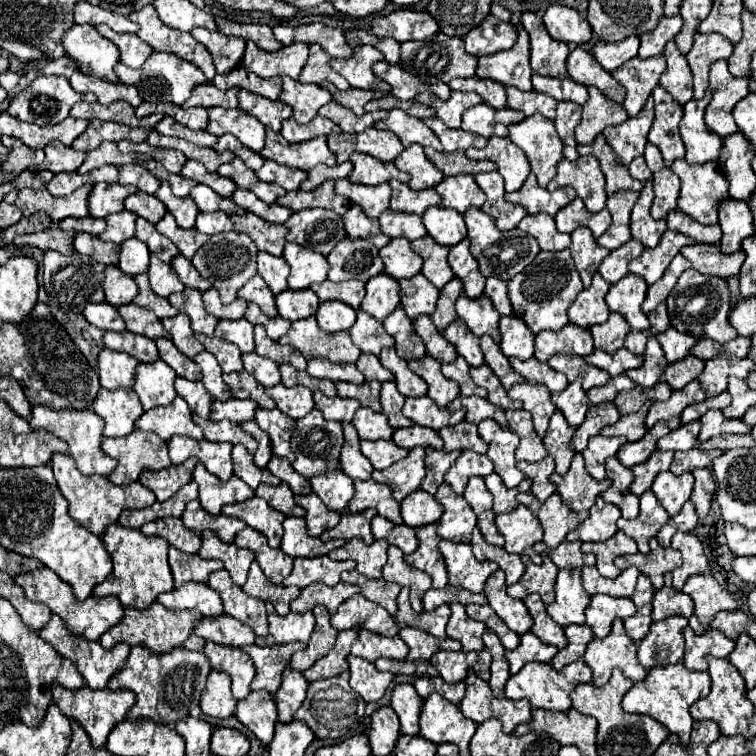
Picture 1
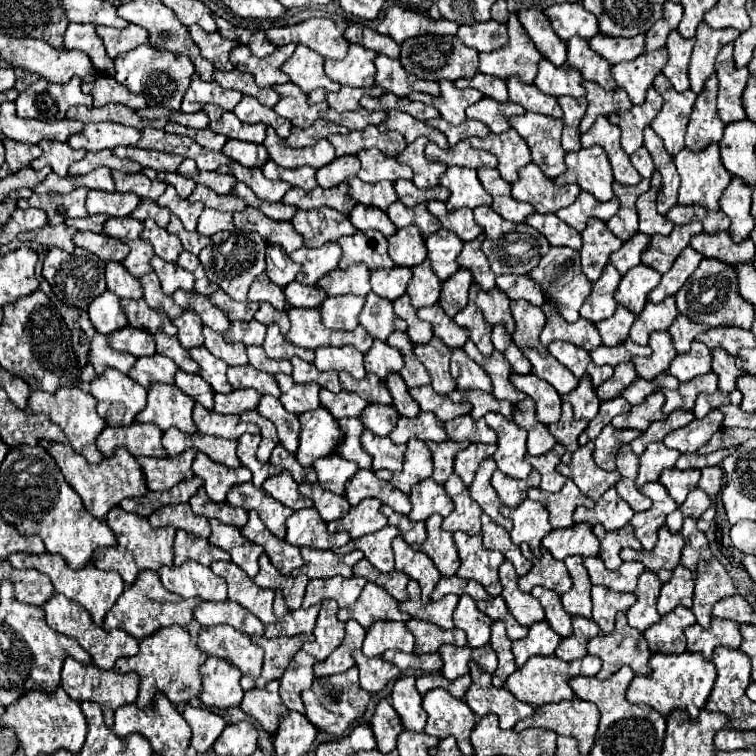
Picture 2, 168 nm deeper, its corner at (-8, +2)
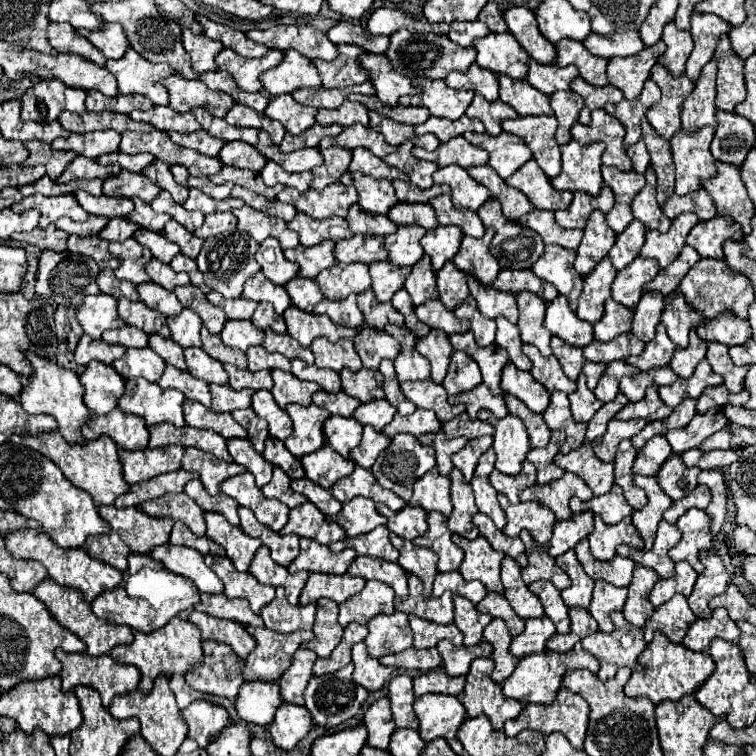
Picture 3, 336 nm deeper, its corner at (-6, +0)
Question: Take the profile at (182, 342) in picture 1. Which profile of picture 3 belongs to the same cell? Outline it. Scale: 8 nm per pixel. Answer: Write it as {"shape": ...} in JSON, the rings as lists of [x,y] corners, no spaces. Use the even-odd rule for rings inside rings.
{"shape":[[[183,309],[179,315],[167,319],[171,329],[171,339],[181,347],[201,347],[201,319],[195,311]]]}

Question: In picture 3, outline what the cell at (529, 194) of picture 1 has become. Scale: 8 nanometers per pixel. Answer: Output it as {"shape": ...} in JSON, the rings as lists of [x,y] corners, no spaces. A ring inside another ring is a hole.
{"shape":[[[529,159],[523,167],[519,167],[509,179],[505,179],[507,185],[523,191],[531,203],[535,203],[537,209],[557,211],[569,207],[573,201],[571,191],[557,191],[553,189],[549,177],[543,173],[543,169],[537,165],[535,159]]]}

